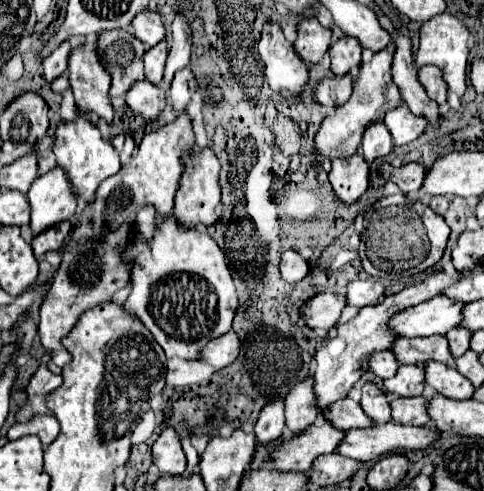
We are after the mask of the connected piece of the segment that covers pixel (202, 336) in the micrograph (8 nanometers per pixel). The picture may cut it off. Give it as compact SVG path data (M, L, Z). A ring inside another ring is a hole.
M145 206L138 212L136 216L136 236L134 236L134 244L132 248L128 248L128 252L124 254L126 260L132 260L132 272L130 272L130 278L132 278L132 292L126 300L126 306L128 312L132 312L146 328L150 328L152 336L156 338L156 342L164 348L166 352L166 358L182 358L182 360L198 360L200 354L202 354L202 348L212 340L212 338L218 338L222 334L226 334L230 328L232 328L232 320L234 320L234 314L236 314L236 308L238 308L238 294L236 294L236 286L234 286L234 280L232 280L232 274L228 270L228 264L226 264L226 258L224 258L224 252L218 248L218 244L212 240L212 236L208 236L206 232L196 232L196 230L188 230L188 232L182 232L176 224L176 218L174 216L156 216L153 206Z

